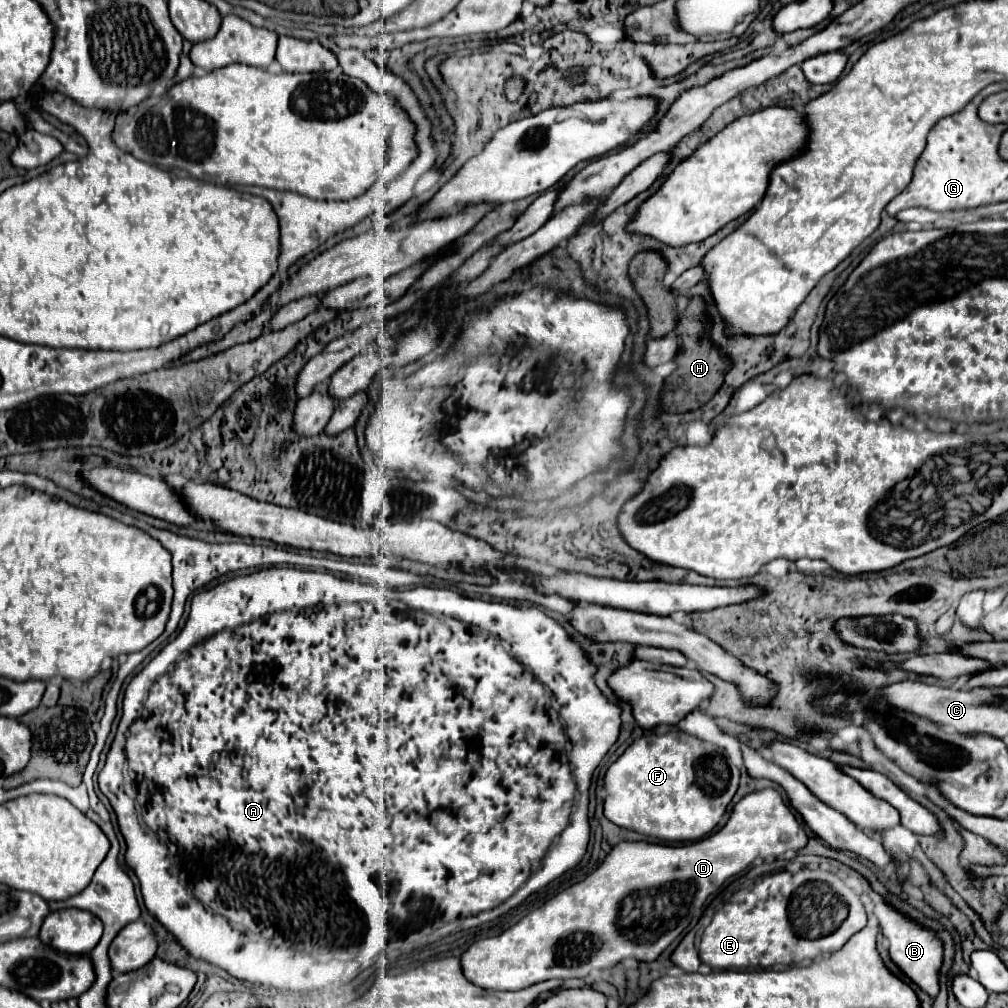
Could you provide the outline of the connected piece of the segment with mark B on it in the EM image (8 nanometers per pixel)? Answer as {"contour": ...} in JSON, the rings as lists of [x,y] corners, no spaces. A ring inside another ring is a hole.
{"contour":[[[871,893],[871,901],[873,901],[873,913],[879,919],[879,929],[881,933],[889,939],[889,957],[891,961],[915,983],[919,985],[929,997],[935,997],[939,993],[939,967],[943,963],[943,945],[941,941],[935,937],[933,931],[923,929],[921,925],[917,925],[915,921],[911,921],[909,917],[901,915],[899,911],[895,911],[891,905],[887,905],[877,893]]]}

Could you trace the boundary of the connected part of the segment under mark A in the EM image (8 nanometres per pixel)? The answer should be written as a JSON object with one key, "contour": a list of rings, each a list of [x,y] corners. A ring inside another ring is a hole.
{"contour":[[[271,567],[271,569],[261,569],[261,571],[257,571],[257,573],[251,573],[251,575],[243,575],[243,577],[235,577],[235,579],[231,579],[231,581],[227,581],[227,583],[221,583],[221,585],[217,585],[217,587],[213,587],[213,589],[207,589],[207,591],[199,591],[199,593],[197,593],[197,595],[193,595],[193,599],[191,599],[191,613],[189,613],[189,619],[187,619],[187,623],[185,623],[185,627],[183,627],[183,629],[181,629],[181,633],[179,633],[179,635],[177,635],[177,637],[175,637],[175,639],[173,639],[173,641],[171,641],[171,643],[169,643],[169,645],[165,645],[165,647],[163,647],[163,649],[161,649],[161,653],[159,653],[159,655],[157,655],[157,657],[153,657],[153,659],[151,659],[151,661],[149,661],[149,663],[147,663],[147,665],[145,665],[145,669],[143,669],[143,671],[141,671],[141,673],[137,673],[137,675],[135,675],[135,677],[133,677],[133,679],[131,679],[131,683],[129,683],[129,685],[127,685],[127,689],[125,689],[125,699],[123,699],[123,715],[122,715],[122,717],[121,717],[121,720],[120,720],[120,723],[119,723],[119,725],[118,725],[118,728],[117,728],[117,733],[116,733],[116,735],[115,735],[115,739],[114,739],[114,740],[113,740],[113,742],[112,742],[112,744],[111,744],[111,747],[110,747],[110,749],[109,749],[109,753],[107,753],[107,763],[105,763],[105,767],[103,767],[103,771],[101,771],[101,773],[99,773],[99,789],[101,789],[101,793],[103,793],[103,795],[105,795],[105,797],[107,797],[107,799],[109,799],[109,803],[111,803],[111,807],[113,807],[113,811],[115,811],[115,815],[117,815],[117,823],[119,823],[119,829],[121,829],[121,833],[123,833],[123,837],[125,837],[125,843],[127,843],[127,853],[125,853],[125,863],[127,863],[127,867],[131,867],[131,869],[133,869],[133,871],[135,871],[135,875],[137,875],[137,879],[139,879],[139,883],[141,883],[141,895],[143,895],[143,903],[145,903],[145,907],[147,907],[147,911],[149,911],[149,913],[151,913],[151,915],[153,915],[153,917],[155,917],[155,919],[157,919],[157,921],[159,921],[159,923],[161,923],[161,925],[163,925],[163,927],[165,927],[165,929],[167,929],[167,931],[169,931],[169,933],[171,933],[171,935],[173,935],[173,937],[175,937],[175,941],[177,941],[177,943],[179,943],[179,945],[181,945],[181,947],[183,947],[183,949],[185,949],[185,951],[187,951],[187,953],[189,953],[189,955],[191,955],[191,957],[195,957],[195,959],[201,959],[201,961],[207,961],[207,963],[211,963],[211,965],[215,965],[215,967],[219,967],[219,969],[225,969],[225,971],[227,971],[227,973],[229,973],[229,975],[231,975],[231,977],[235,977],[235,979],[241,979],[241,981],[249,981],[249,983],[259,983],[259,985],[271,985],[271,987],[275,987],[275,989],[289,989],[289,991],[311,991],[311,989],[321,989],[321,987],[325,987],[325,981],[335,981],[335,979],[337,979],[337,977],[339,977],[339,975],[341,975],[341,973],[343,973],[343,971],[345,971],[345,969],[341,969],[341,971],[339,971],[339,967],[337,967],[337,963],[341,963],[341,965],[343,965],[343,967],[345,967],[345,963],[351,963],[351,961],[353,961],[353,959],[355,959],[355,957],[359,957],[359,889],[347,889],[347,885],[359,885],[359,881],[367,881],[367,877],[371,877],[371,881],[379,881],[379,885],[381,885],[381,893],[383,893],[383,899],[385,899],[385,903],[387,903],[387,917],[389,917],[389,911],[391,911],[391,909],[397,909],[397,911],[399,911],[399,909],[401,909],[401,917],[403,917],[403,919],[411,919],[411,933],[413,933],[413,935],[417,935],[417,941],[419,941],[419,943],[421,943],[421,941],[423,941],[423,939],[425,939],[425,937],[429,937],[429,935],[431,935],[431,933],[433,933],[433,931],[437,931],[437,929],[441,929],[441,927],[443,927],[443,925],[445,925],[445,923],[449,923],[449,921],[457,921],[457,919],[459,919],[459,917],[469,917],[469,915],[475,915],[475,913],[479,913],[479,925],[480,925],[480,924],[483,924],[483,923],[487,923],[487,922],[490,922],[490,921],[492,921],[492,920],[494,920],[494,919],[496,919],[496,918],[498,918],[498,917],[499,917],[499,916],[501,916],[501,915],[503,915],[503,914],[505,914],[505,913],[507,913],[507,912],[508,912],[508,911],[510,911],[510,910],[511,910],[511,909],[513,909],[513,908],[515,908],[515,907],[517,907],[517,906],[518,906],[518,905],[519,905],[519,904],[521,904],[521,903],[522,903],[522,902],[523,902],[523,901],[524,901],[524,900],[525,900],[525,899],[526,899],[526,898],[527,898],[527,897],[528,897],[528,896],[529,896],[529,895],[531,895],[531,894],[532,894],[532,893],[535,893],[535,891],[539,891],[539,890],[538,890],[538,889],[541,889],[541,887],[545,887],[545,885],[547,885],[547,883],[549,883],[549,881],[553,881],[553,879],[555,879],[555,877],[559,877],[559,875],[561,875],[561,873],[565,873],[565,871],[567,871],[567,869],[571,869],[571,867],[575,867],[575,865],[577,865],[577,863],[579,863],[579,861],[581,861],[581,859],[583,859],[583,855],[585,855],[585,851],[587,851],[587,843],[589,843],[589,821],[587,821],[587,805],[589,805],[589,783],[591,783],[591,775],[593,775],[593,771],[595,771],[595,769],[597,769],[597,765],[599,765],[599,763],[601,763],[601,759],[603,759],[603,757],[605,757],[605,753],[607,753],[607,751],[609,751],[609,747],[611,747],[611,745],[613,745],[613,743],[615,743],[615,741],[617,741],[617,735],[619,735],[619,727],[621,727],[621,717],[619,717],[619,707],[617,707],[617,705],[609,705],[609,703],[607,703],[607,699],[603,699],[603,695],[601,695],[601,693],[599,693],[599,689],[597,689],[597,685],[595,685],[595,681],[593,681],[593,673],[595,673],[595,665],[593,665],[593,663],[591,663],[591,661],[589,661],[589,659],[587,659],[587,655],[585,655],[585,651],[583,651],[583,649],[581,649],[581,647],[579,647],[579,645],[577,645],[577,643],[575,643],[575,641],[573,641],[573,639],[571,639],[571,637],[569,637],[569,635],[567,635],[567,633],[565,633],[565,631],[563,631],[563,627],[561,627],[561,625],[559,625],[559,623],[557,623],[557,621],[553,621],[553,619],[551,619],[551,617],[547,617],[547,615],[545,615],[545,613],[541,613],[541,611],[539,611],[539,609],[515,609],[515,607],[509,607],[509,605],[501,605],[501,603],[489,603],[489,601],[481,601],[481,599],[469,599],[469,597],[463,597],[463,595],[459,595],[459,593],[455,593],[455,591],[451,591],[451,589],[433,589],[433,587],[417,587],[417,589],[409,589],[409,591],[405,591],[405,593],[399,593],[399,597],[397,597],[397,591],[389,591],[389,589],[385,589],[385,587],[371,587],[371,585],[359,585],[359,583],[351,583],[351,581],[343,581],[343,579],[337,579],[337,577],[333,577],[333,575],[331,575],[331,573],[321,573],[321,571],[303,571],[303,569],[293,569],[293,567],[283,567],[283,569],[277,569],[277,567]],[[567,739],[569,739],[569,741],[571,741],[571,765],[569,765],[569,757],[567,757]],[[127,745],[129,745],[129,753],[131,753],[131,759],[129,759],[129,761],[131,761],[131,763],[129,763],[129,765],[131,765],[131,767],[133,767],[133,769],[131,769],[131,773],[133,773],[133,791],[135,791],[135,797],[133,797],[133,795],[129,795],[129,793],[127,793],[127,791],[125,791],[125,787],[123,787],[123,765],[125,765],[125,753],[127,753]],[[557,835],[559,835],[559,843],[557,843],[557,847],[555,847],[555,851],[551,851],[551,849],[549,849],[549,845],[551,845],[551,841],[553,841],[553,839],[555,839],[555,837],[557,837]],[[345,931],[347,931],[347,961],[337,961],[337,963],[331,963],[331,961],[335,961],[335,959],[339,959],[339,955],[341,955],[341,953],[343,953],[343,951],[345,951]]]}

